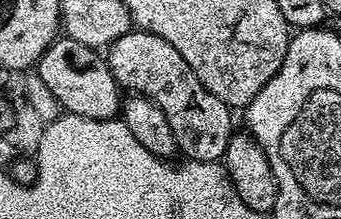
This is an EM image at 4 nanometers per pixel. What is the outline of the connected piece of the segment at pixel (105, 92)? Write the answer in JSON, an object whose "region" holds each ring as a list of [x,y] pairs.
{"region":[[[58,36],[37,60],[35,76],[47,83],[47,91],[64,112],[96,121],[114,120],[121,112],[123,93],[111,75],[108,60],[98,50],[75,43],[75,39]]]}

